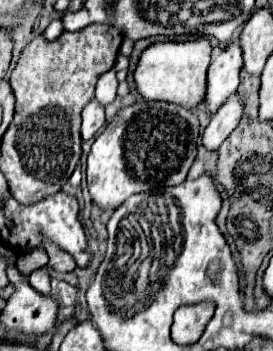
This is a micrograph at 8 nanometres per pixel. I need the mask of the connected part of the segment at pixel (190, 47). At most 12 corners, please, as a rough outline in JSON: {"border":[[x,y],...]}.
{"border":[[154,42],[134,84],[146,100],[196,108],[210,42]]}

